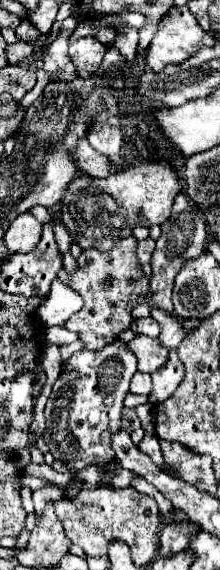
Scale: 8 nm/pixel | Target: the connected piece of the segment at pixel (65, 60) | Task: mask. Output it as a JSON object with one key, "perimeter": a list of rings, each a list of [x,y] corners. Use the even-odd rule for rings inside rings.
{"perimeter":[[[71,17],[62,21],[61,31],[57,34],[57,40],[51,42],[51,46],[45,52],[43,68],[49,74],[57,74],[57,80],[69,82],[77,76],[75,64],[69,60],[68,40],[77,27],[77,21]]]}

